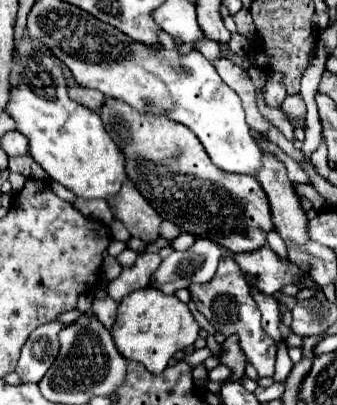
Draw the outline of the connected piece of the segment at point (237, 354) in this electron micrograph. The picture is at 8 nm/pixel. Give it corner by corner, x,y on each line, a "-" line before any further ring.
226,337
226,341
222,343
220,363
222,363
222,365
226,365
226,367
232,371
232,375
230,375
230,379
228,379
228,381
242,381
246,359
244,359
244,353
240,351
240,345
236,343
236,339

